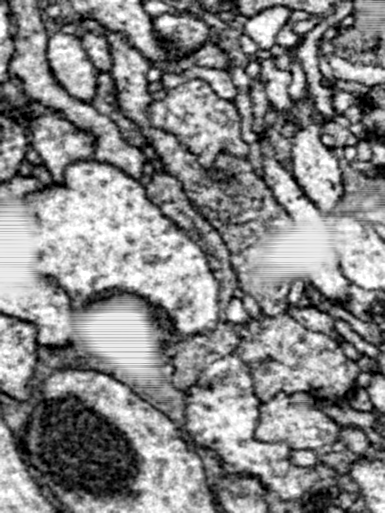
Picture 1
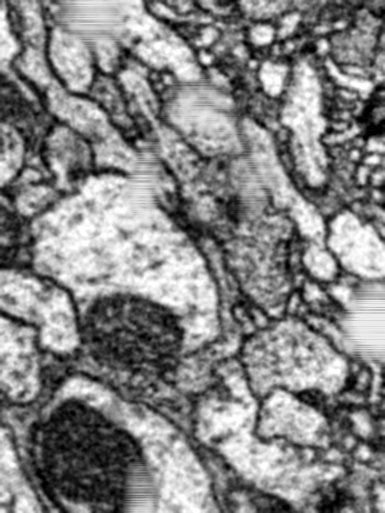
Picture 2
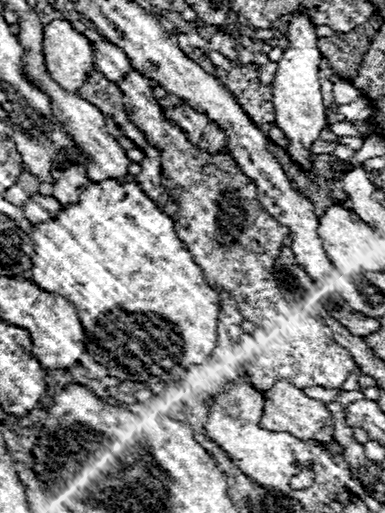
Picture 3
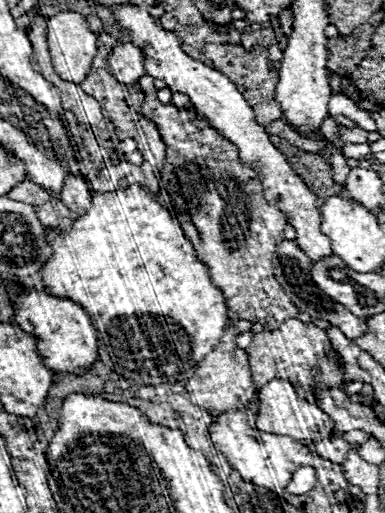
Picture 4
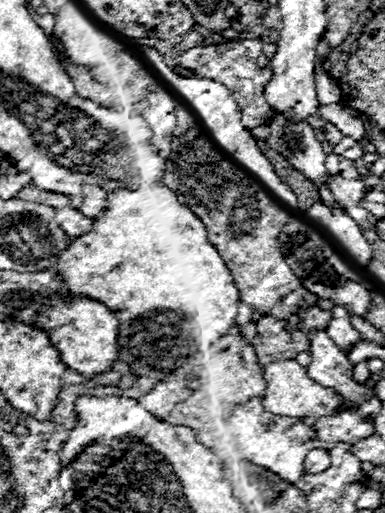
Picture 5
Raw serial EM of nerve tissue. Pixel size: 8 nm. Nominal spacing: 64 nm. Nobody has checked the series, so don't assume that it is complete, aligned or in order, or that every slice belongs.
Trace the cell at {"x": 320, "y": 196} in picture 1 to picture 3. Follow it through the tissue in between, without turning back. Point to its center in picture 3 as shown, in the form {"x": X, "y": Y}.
{"x": 300, "y": 114}

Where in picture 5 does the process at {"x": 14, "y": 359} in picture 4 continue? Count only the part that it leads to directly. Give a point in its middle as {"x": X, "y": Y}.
{"x": 20, "y": 358}

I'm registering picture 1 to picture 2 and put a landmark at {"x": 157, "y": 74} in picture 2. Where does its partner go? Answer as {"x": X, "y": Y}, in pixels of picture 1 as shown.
{"x": 157, "y": 74}

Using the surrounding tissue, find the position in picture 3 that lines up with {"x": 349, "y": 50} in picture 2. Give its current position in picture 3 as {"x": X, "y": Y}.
{"x": 344, "y": 54}

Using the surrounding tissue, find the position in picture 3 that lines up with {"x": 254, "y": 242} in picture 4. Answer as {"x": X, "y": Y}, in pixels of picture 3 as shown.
{"x": 249, "y": 246}

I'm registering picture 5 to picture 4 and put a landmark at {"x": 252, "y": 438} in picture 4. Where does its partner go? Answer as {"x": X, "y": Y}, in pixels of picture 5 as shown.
{"x": 258, "y": 423}

